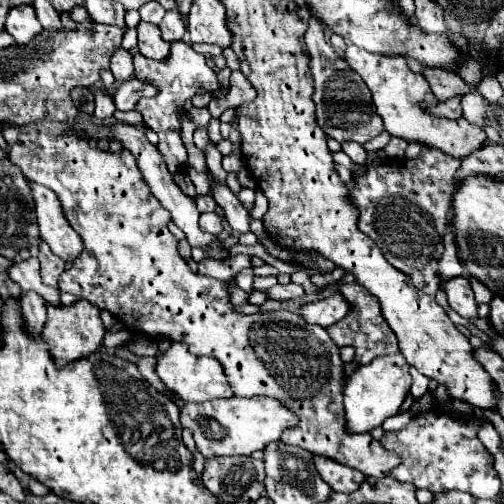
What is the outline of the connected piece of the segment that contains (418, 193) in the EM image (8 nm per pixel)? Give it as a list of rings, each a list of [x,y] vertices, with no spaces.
[[[423,147],[415,159],[365,169],[361,175],[355,175],[355,189],[349,191],[349,201],[359,209],[359,229],[377,243],[383,257],[395,269],[405,273],[419,291],[431,297],[439,287],[437,267],[443,253],[453,175],[459,163],[459,159],[439,149]]]

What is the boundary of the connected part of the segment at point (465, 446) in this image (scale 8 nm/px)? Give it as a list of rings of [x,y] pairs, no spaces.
[[[437,409],[415,415],[411,423],[399,431],[387,431],[381,443],[403,457],[403,463],[391,471],[391,477],[409,481],[417,489],[431,493],[439,491],[467,491],[477,499],[495,499],[501,489],[497,471],[493,469],[493,457],[477,437],[479,421],[457,421]]]

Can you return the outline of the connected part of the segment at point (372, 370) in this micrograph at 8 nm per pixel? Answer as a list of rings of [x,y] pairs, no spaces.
[[[401,353],[395,355],[379,355],[369,365],[359,365],[345,379],[345,417],[349,433],[367,433],[369,429],[381,427],[387,417],[397,415],[403,399],[407,397],[411,387],[409,365]]]

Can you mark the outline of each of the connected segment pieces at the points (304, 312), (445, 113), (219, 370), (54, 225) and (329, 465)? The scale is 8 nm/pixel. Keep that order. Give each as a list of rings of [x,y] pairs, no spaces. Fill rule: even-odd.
[[[335,293],[333,297],[327,299],[319,299],[315,303],[303,305],[299,309],[301,317],[311,323],[311,325],[321,325],[321,327],[329,327],[337,321],[341,321],[347,313],[349,313],[349,303],[343,299],[343,295]]]
[[[453,97],[449,101],[441,101],[435,107],[429,109],[433,115],[447,117],[447,119],[459,119],[461,117],[461,97]]]
[[[173,343],[171,349],[159,357],[157,361],[157,375],[161,377],[161,381],[167,385],[167,389],[175,391],[177,395],[183,397],[183,401],[213,401],[213,399],[225,399],[225,397],[233,397],[235,393],[231,391],[231,385],[225,377],[223,365],[215,359],[215,357],[197,357],[191,355],[185,343]]]
[[[31,183],[35,197],[35,213],[43,241],[63,261],[75,261],[83,251],[83,241],[75,229],[69,227],[59,199],[43,185]]]
[[[315,455],[313,459],[315,459],[315,467],[317,467],[319,475],[333,491],[349,495],[351,491],[359,489],[359,483],[363,483],[365,475],[361,475],[361,471],[355,471],[347,465],[343,467],[341,463],[335,463],[333,459],[325,459],[319,455]]]

